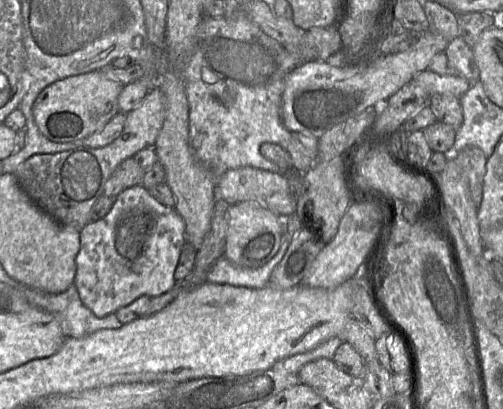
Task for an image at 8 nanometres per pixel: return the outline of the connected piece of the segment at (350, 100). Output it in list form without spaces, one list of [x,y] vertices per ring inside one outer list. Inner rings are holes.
[[[427,30],[419,34],[410,49],[380,56],[375,61],[363,61],[356,66],[335,66],[324,60],[301,63],[286,79],[281,100],[283,125],[290,132],[300,132],[319,138],[334,126],[367,109],[379,109],[413,79],[429,97],[433,94],[451,94],[460,98],[470,88],[466,78],[458,74],[441,75],[427,69],[432,57],[443,52],[448,43],[445,37]]]

